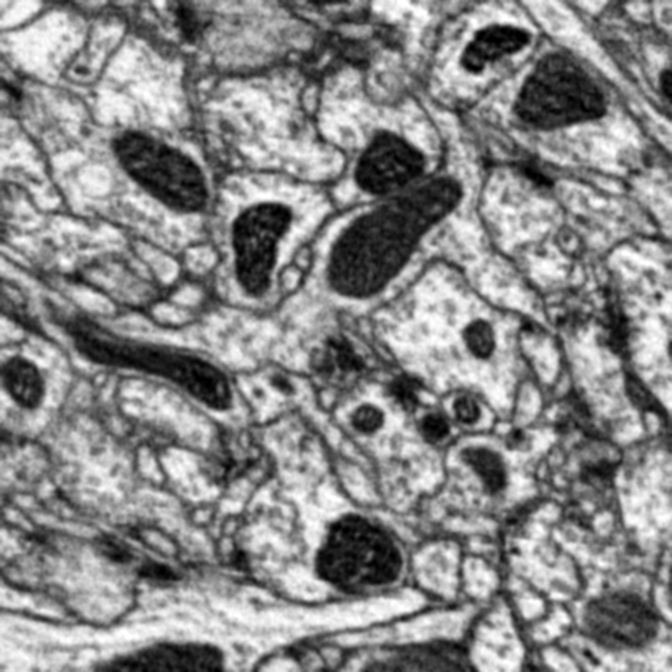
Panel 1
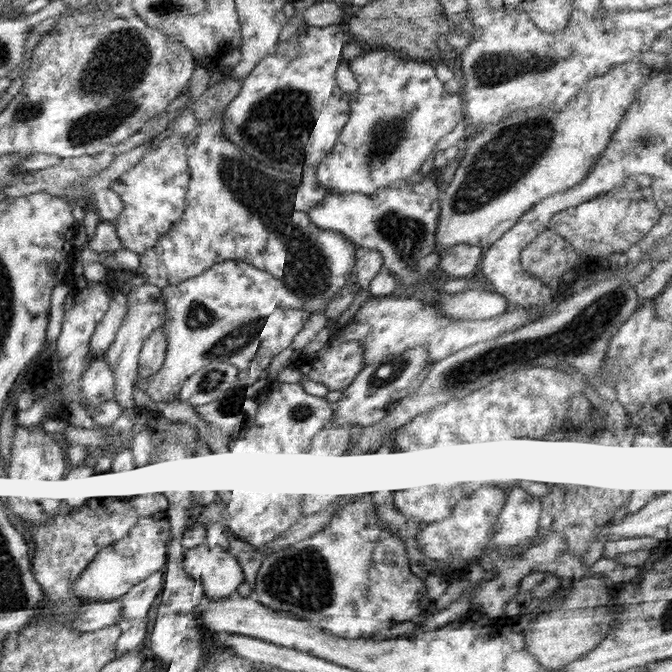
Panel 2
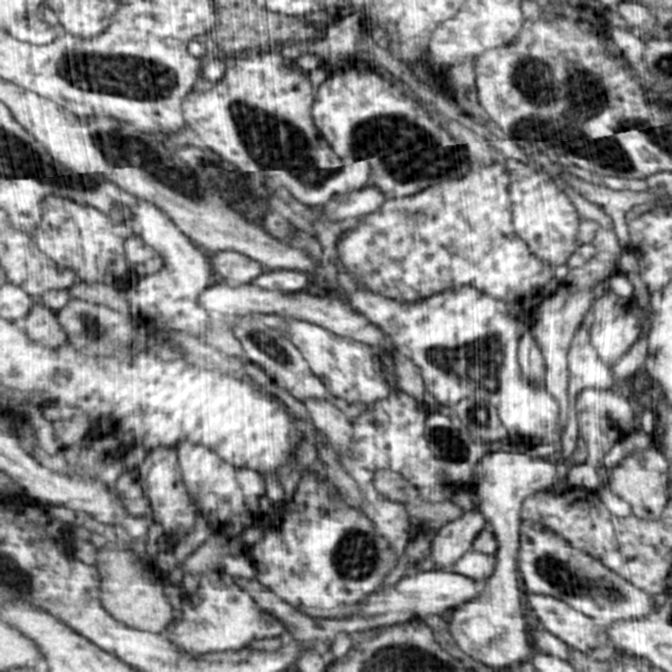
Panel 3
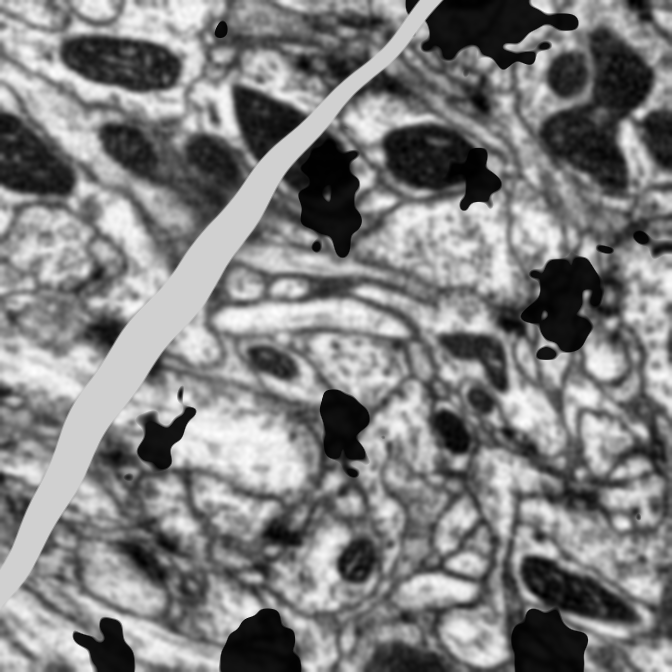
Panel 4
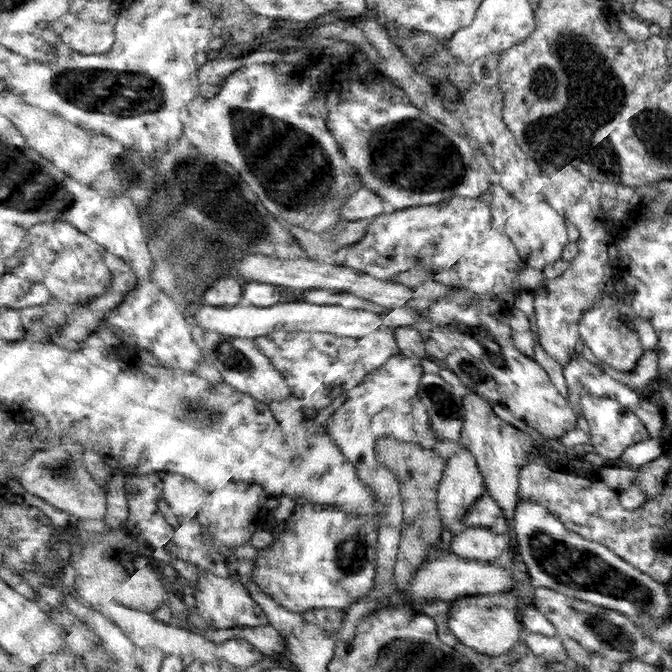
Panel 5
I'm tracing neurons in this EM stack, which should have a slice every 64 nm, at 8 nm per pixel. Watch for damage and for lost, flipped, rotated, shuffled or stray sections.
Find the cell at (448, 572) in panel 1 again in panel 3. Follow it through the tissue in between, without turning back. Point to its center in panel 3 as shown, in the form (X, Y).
(455, 540)

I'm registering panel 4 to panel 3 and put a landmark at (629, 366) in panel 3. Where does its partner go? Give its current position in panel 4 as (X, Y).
(621, 395)

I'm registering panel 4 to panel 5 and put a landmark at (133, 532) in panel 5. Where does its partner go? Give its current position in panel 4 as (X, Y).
(153, 530)

